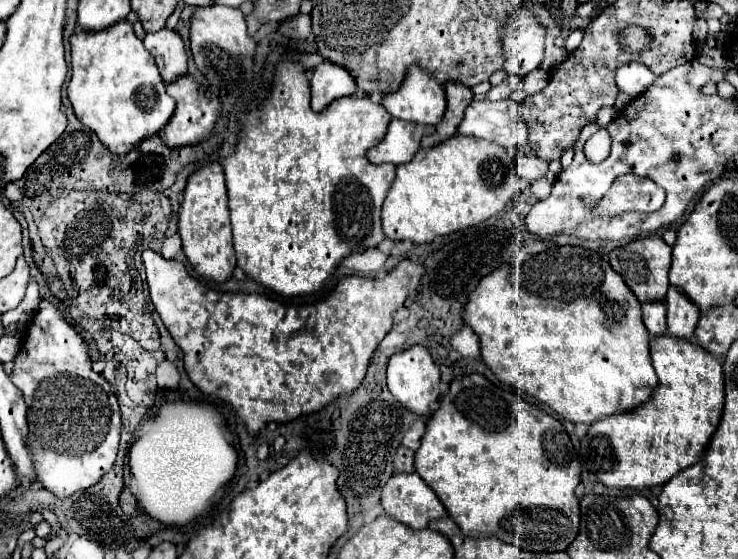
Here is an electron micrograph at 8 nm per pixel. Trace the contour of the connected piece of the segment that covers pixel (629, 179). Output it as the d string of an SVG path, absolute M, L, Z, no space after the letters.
M627 173L615 179L615 197L603 197L595 215L617 215L623 211L655 211L665 201L665 191L651 179Z

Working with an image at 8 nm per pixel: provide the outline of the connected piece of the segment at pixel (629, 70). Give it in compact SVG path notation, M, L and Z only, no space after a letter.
M627 63L617 69L615 73L615 83L619 91L627 93L631 99L639 97L643 91L647 91L655 83L657 75L649 71L647 65L643 63Z

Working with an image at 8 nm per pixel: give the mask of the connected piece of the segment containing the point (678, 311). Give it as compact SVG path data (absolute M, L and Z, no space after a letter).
M669 287L665 307L667 307L669 337L693 341L695 327L701 317L699 309L693 303L687 303L687 299L683 299L683 295L679 295L679 291L675 291L675 287Z

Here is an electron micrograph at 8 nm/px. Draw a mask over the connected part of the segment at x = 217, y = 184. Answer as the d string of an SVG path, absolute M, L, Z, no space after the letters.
M219 163L205 165L189 177L179 209L179 235L183 241L183 251L197 275L217 283L231 279L235 269L235 251L231 243L225 173Z

